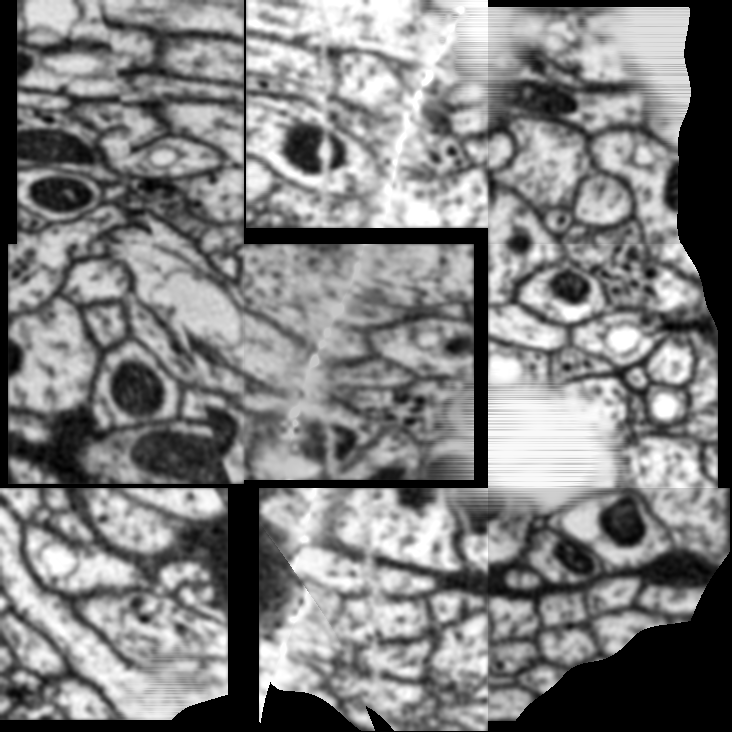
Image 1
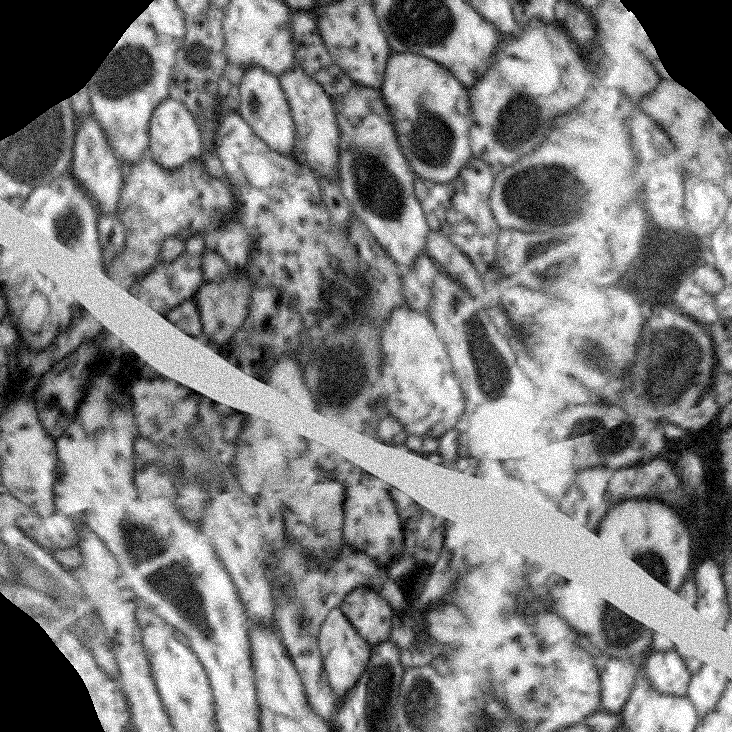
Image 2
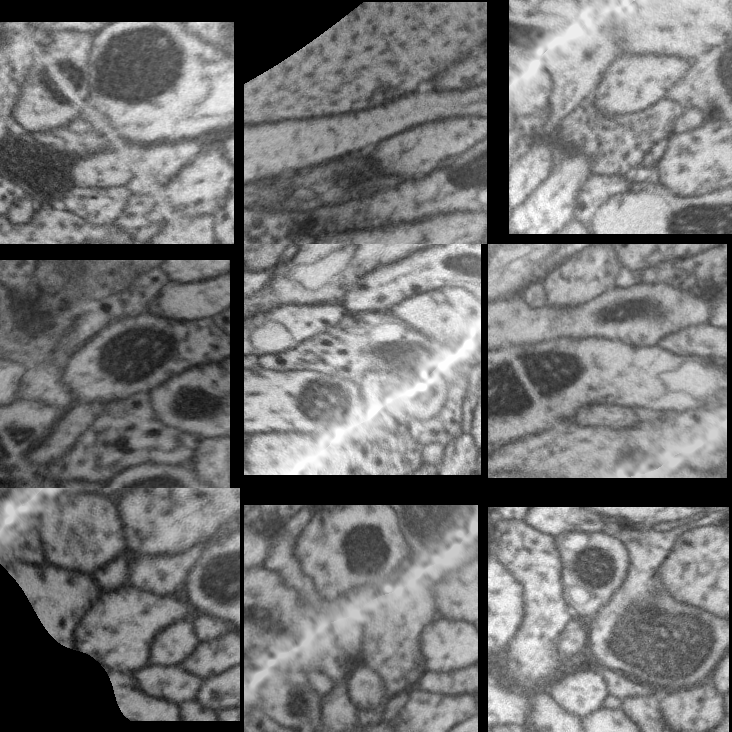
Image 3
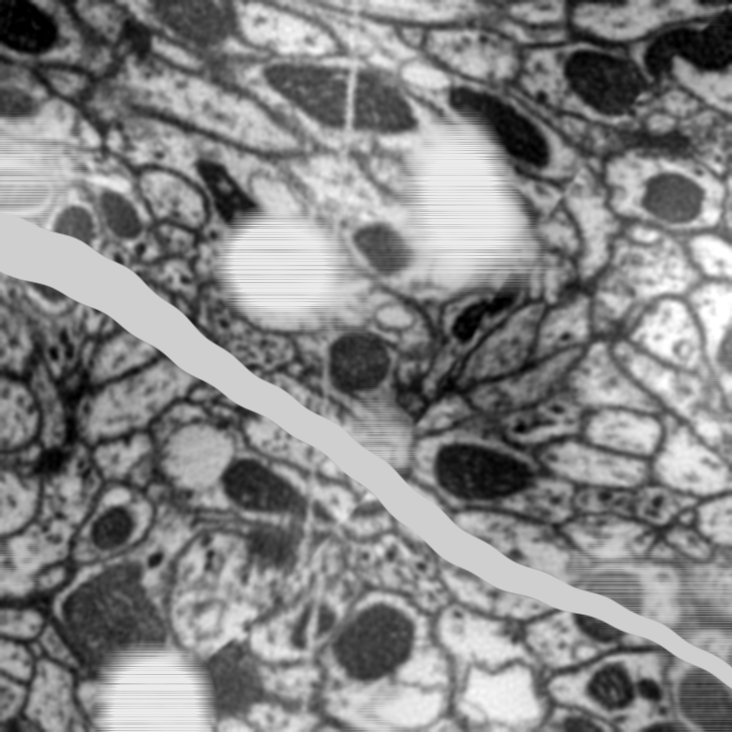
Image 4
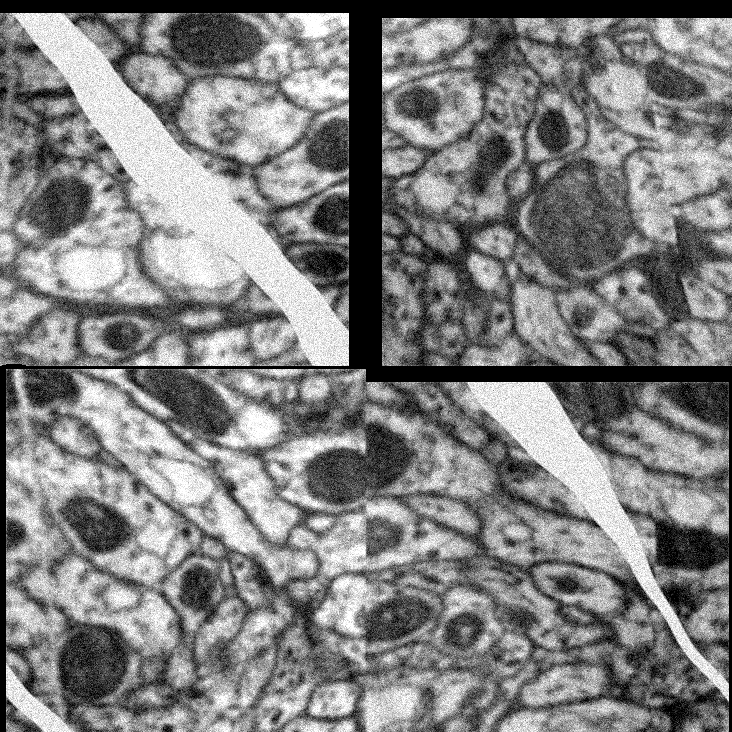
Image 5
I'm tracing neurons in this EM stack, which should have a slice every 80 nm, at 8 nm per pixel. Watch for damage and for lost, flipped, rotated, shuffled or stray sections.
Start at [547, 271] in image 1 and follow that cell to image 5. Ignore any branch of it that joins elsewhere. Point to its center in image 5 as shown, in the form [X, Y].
[339, 700]

